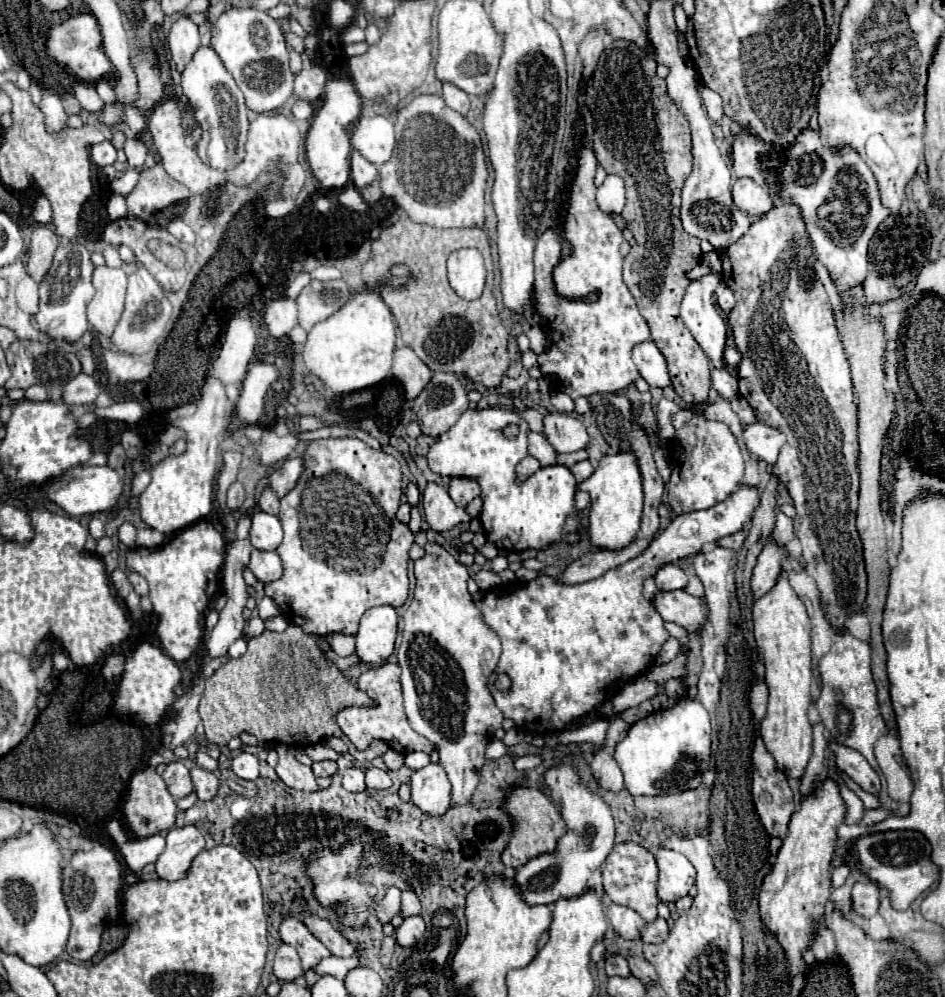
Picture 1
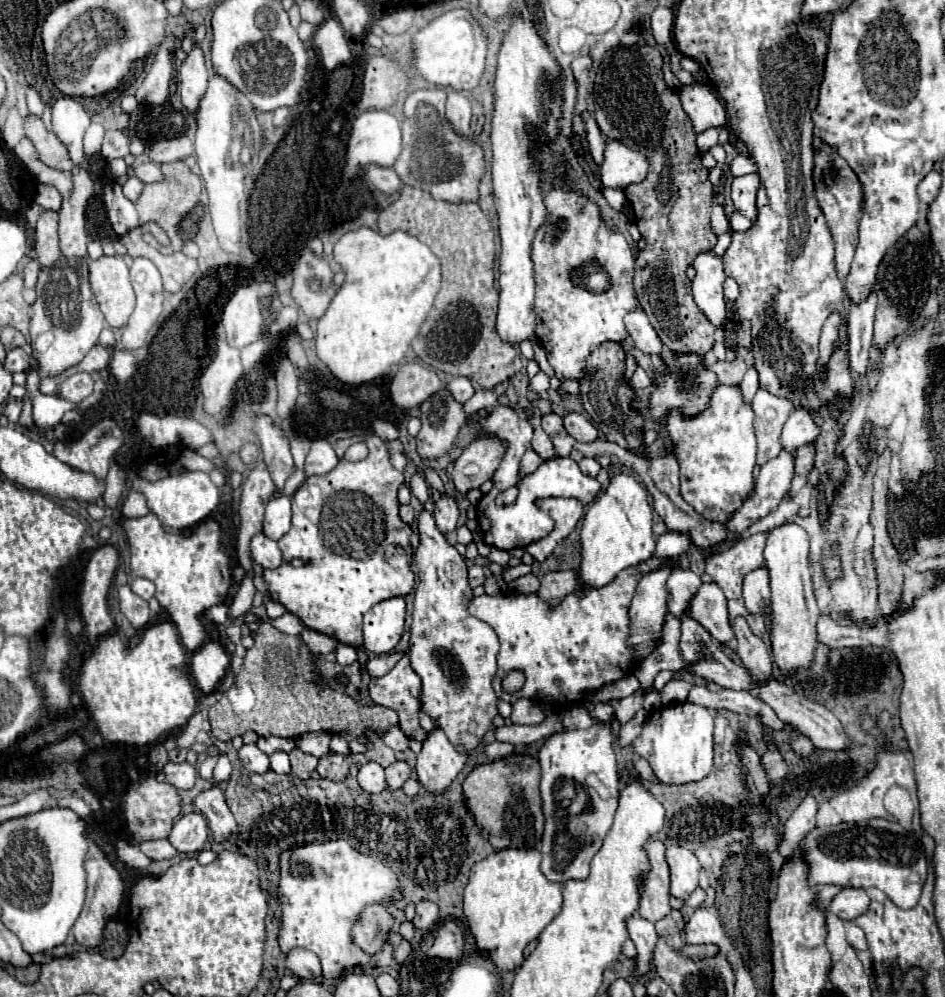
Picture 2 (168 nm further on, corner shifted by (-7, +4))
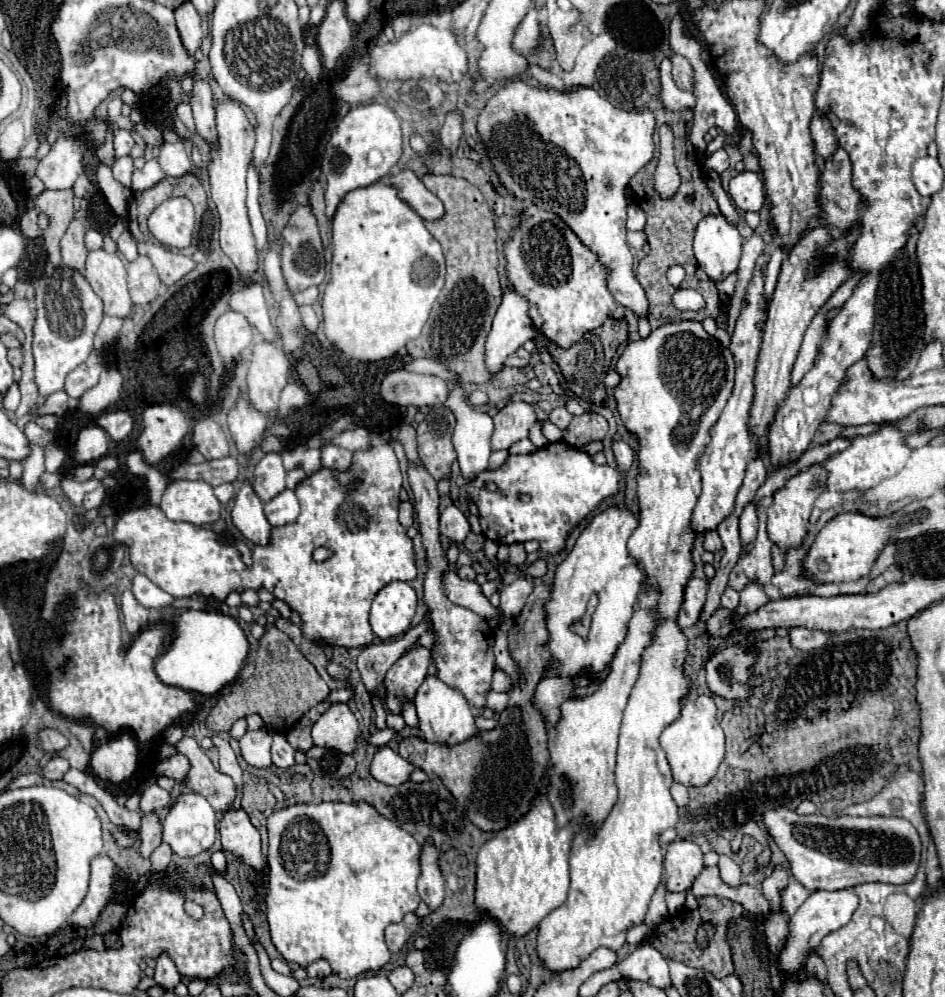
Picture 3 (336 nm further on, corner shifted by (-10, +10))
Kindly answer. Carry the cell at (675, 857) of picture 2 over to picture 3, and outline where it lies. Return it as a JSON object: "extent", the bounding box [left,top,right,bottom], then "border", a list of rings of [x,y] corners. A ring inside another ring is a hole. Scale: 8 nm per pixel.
{"extent":[664,840,702,892],"border":[[[674,840],[668,844],[664,858],[668,892],[686,892],[702,870],[702,850],[694,842]]]}

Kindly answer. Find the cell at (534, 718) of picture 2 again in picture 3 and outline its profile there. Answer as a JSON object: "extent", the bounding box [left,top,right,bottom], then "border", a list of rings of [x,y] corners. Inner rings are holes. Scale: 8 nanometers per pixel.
{"extent":[488,692,508,714],"border":[[[488,692],[488,708],[492,708],[496,714],[500,714],[508,706],[508,694],[498,694],[498,692]]]}

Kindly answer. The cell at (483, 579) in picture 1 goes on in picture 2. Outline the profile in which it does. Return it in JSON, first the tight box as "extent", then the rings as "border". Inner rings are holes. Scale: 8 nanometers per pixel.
{"extent":[469,564,485,588],"border":[[[473,564],[473,566],[469,568],[469,586],[471,586],[471,588],[477,588],[477,586],[483,584],[483,580],[485,580],[483,568],[477,566],[477,564]]]}

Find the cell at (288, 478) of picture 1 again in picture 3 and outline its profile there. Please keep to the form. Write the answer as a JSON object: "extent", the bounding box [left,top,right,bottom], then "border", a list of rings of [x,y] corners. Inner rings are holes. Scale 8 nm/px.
{"extent":[320,444,352,470],"border":[[[326,444],[320,448],[322,452],[322,466],[324,468],[334,468],[334,470],[346,470],[352,462],[352,452],[344,450],[334,444]]]}

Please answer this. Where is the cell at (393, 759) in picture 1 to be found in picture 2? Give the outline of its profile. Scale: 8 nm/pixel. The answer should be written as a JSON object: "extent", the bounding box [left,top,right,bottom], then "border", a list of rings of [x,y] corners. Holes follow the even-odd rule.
{"extent":[383,726,409,750],"border":[[[393,726],[387,732],[383,732],[383,742],[393,750],[405,750],[409,746],[409,738],[401,732],[399,726]]]}

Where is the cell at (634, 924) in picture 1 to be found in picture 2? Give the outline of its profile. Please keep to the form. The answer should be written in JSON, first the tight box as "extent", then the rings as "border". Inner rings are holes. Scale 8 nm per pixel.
{"extent":[627,916,657,978],"border":[[[631,916],[627,920],[629,928],[629,938],[637,946],[637,956],[635,956],[635,978],[643,978],[651,972],[651,960],[653,960],[653,948],[657,942],[657,932],[655,926],[641,918],[641,916]]]}

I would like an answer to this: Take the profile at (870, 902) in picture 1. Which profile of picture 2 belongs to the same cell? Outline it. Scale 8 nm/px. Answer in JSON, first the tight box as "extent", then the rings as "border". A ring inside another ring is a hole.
{"extent":[823,888,869,920],"border":[[[841,888],[841,892],[823,910],[837,918],[853,920],[861,916],[867,908],[869,908],[869,896],[863,888]]]}

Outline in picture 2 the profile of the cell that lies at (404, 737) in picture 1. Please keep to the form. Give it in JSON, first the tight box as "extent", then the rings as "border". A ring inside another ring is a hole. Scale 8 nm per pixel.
{"extent":[369,654,427,742],"border":[[[407,654],[385,676],[371,678],[369,692],[375,704],[381,704],[397,712],[401,730],[407,734],[407,738],[415,738],[419,742],[425,740],[427,734],[421,728],[417,716],[421,678],[417,676],[417,672],[413,672]]]}

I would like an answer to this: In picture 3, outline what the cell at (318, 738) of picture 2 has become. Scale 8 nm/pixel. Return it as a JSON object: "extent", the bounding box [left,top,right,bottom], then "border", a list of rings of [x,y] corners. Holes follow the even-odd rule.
{"extent":[314,704,358,754],"border":[[[336,704],[330,706],[330,726],[326,722],[326,728],[330,728],[330,732],[326,734],[314,734],[314,746],[322,746],[322,748],[332,748],[344,754],[352,754],[356,750],[356,740],[358,740],[358,722],[354,718],[354,714],[350,712],[350,708],[346,704]]]}

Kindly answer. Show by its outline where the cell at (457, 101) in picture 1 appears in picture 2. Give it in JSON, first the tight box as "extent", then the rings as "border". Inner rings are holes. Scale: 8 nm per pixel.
{"extent":[445,90,471,136],"border":[[[451,90],[447,96],[447,110],[445,110],[445,118],[449,120],[449,126],[453,128],[453,132],[457,132],[459,136],[467,136],[469,134],[469,122],[471,122],[471,102],[467,100],[465,94]]]}

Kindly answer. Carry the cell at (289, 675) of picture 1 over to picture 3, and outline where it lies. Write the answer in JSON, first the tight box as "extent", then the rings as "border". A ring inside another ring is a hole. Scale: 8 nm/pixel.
{"extent":[206,626,328,734],"border":[[[276,626],[266,628],[266,634],[260,638],[256,670],[254,674],[240,684],[232,694],[222,694],[218,704],[210,710],[206,726],[212,732],[230,732],[232,724],[238,718],[258,714],[264,720],[264,726],[272,732],[284,734],[290,730],[312,706],[316,706],[324,696],[328,696],[326,682],[318,676],[316,668],[302,656],[294,642]]]}

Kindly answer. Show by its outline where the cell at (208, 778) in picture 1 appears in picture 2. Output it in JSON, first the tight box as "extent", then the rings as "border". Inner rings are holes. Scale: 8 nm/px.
{"extent":[193,786,237,844],"border":[[[211,786],[209,790],[205,790],[197,798],[193,798],[193,804],[209,820],[209,830],[211,830],[215,842],[219,842],[219,844],[225,842],[237,830],[235,816],[231,814],[229,806],[225,804],[221,788]]]}

